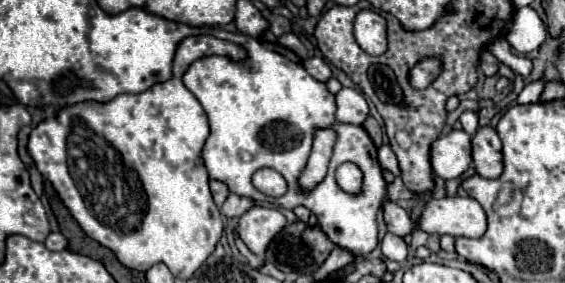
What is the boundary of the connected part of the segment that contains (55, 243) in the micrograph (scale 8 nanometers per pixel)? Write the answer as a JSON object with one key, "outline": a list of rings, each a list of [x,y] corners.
{"outline":[[[51,232],[43,244],[45,244],[49,250],[65,250],[67,240],[65,240],[65,236],[63,236],[61,232]]]}

